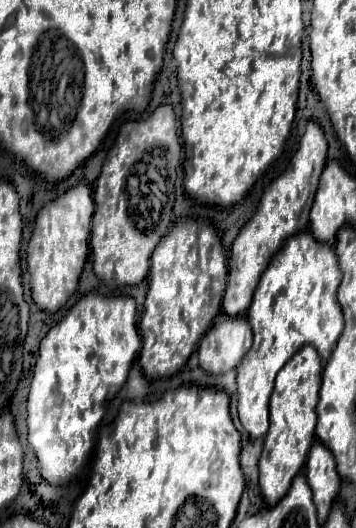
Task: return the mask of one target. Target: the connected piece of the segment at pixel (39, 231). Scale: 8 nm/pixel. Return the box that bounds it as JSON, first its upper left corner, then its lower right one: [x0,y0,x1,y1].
[26,181,94,313]

